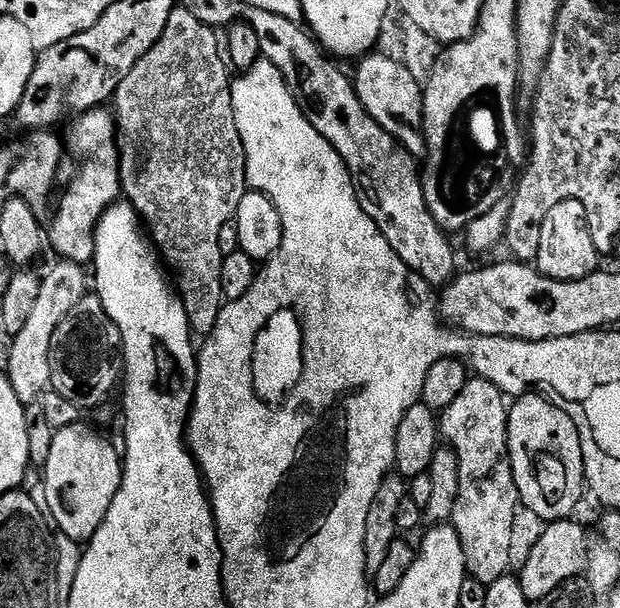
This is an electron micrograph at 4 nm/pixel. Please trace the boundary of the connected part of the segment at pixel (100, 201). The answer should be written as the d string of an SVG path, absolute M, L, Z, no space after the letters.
M105 106L96 107L93 111L84 111L70 127L66 135L66 143L70 151L82 164L70 183L70 188L62 195L58 203L58 212L54 215L50 227L48 223L48 247L55 251L59 260L90 265L94 262L94 234L98 228L100 217L113 203L120 199L120 180L118 178L118 125L114 122L113 110Z

